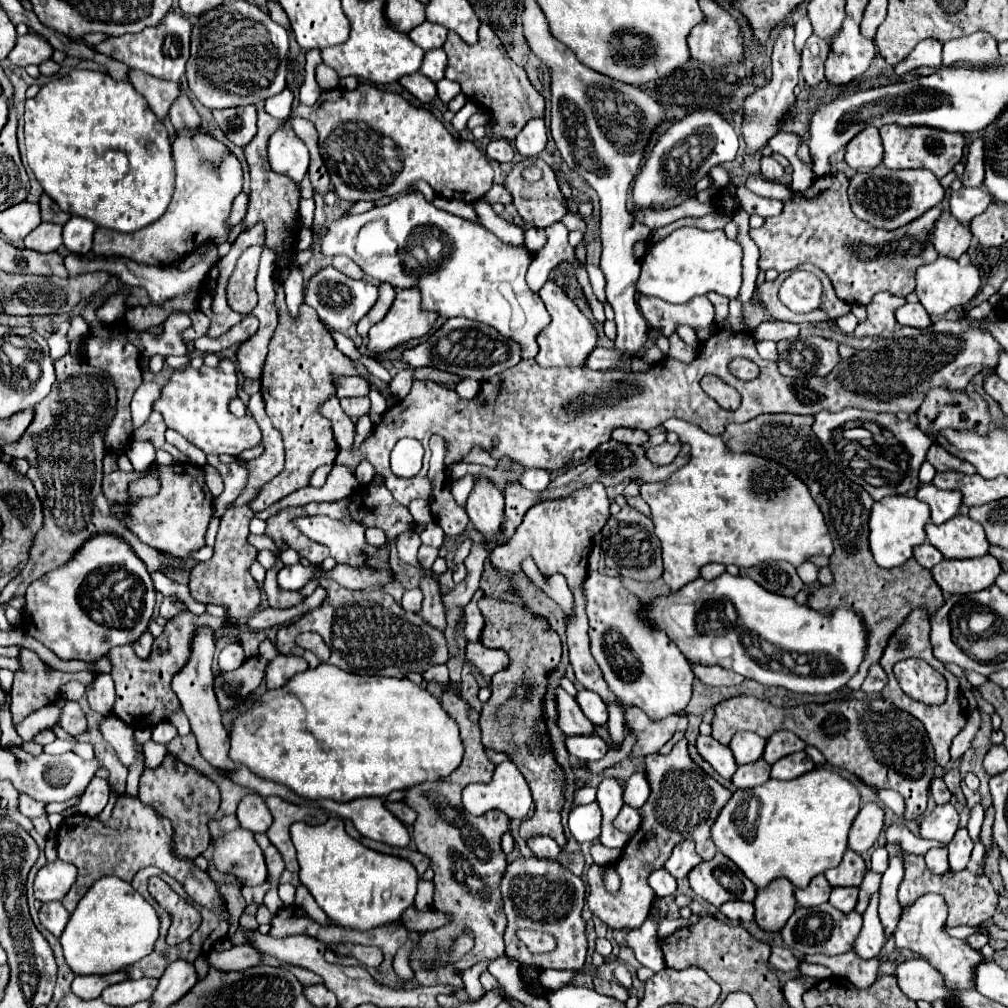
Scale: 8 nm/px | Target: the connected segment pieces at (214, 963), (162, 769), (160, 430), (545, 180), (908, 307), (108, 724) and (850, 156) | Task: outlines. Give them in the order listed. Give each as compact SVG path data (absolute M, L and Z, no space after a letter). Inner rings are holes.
M242 945L226 951L212 951L206 957L206 963L218 971L242 971L260 963L260 955L254 947Z
M166 755L158 769L146 769L140 777L138 797L150 803L162 817L168 817L174 827L174 851L178 857L194 859L202 855L210 843L208 821L216 815L220 805L220 791L212 779L198 773L194 767Z
M155 411L155 414L151 414L148 420L140 428L134 430L132 439L134 441L148 441L148 443L156 445L156 449L164 449L164 451L170 453L175 460L179 462L187 461L187 458L182 452L166 442L166 429L167 427L162 415Z
M539 157L525 158L522 163L514 165L512 173L510 173L508 179L506 179L506 189L512 193L514 203L518 205L518 215L520 215L526 223L532 223L534 227L548 227L548 225L560 221L560 219L568 213L568 207L566 207L566 201L564 201L564 197L562 197L562 193L560 193L558 183L556 183L554 171ZM532 165L539 167L543 173L542 179L536 181L536 183L530 183L530 181L522 179L522 171L524 171L527 166Z
M906 303L902 307L898 307L896 311L896 321L900 325L908 325L908 327L918 327L918 329L924 329L928 327L932 321L930 321L930 315L926 313L926 309L920 305L920 303Z
M114 715L104 717L98 729L100 729L102 737L114 747L114 751L116 751L118 757L120 757L120 761L122 761L126 767L130 767L130 765L134 763L134 755L136 755L136 751L134 751L134 747L132 747L132 745L134 745L134 741L132 741L134 731L132 731L124 721L120 721L120 719L114 717Z
M866 127L862 133L858 133L848 145L844 161L854 171L870 171L882 163L882 139L876 127Z

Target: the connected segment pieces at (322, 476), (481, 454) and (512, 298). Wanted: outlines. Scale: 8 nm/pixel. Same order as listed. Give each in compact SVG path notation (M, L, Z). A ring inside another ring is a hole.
M322 465L322 467L318 467L316 471L314 471L314 475L312 475L312 479L310 479L310 485L312 487L322 487L324 485L324 481L326 481L326 477L328 477L328 473L330 473L330 465Z
M474 447L474 449L470 451L470 455L466 457L466 461L468 461L468 463L482 463L482 465L486 465L486 467L496 467L496 461L494 461L484 449L480 449L480 447Z
M420 191L404 193L392 199L392 203L374 207L362 215L348 215L332 221L328 225L326 235L322 237L322 253L328 257L346 255L354 259L362 271L378 281L388 281L396 289L404 287L420 287L422 293L422 309L438 311L442 317L466 317L478 323L486 323L502 337L514 339L522 345L522 357L534 359L538 353L536 337L550 323L550 315L538 293L530 291L526 285L526 271L532 263L532 253L526 247L514 247L502 243L496 235L474 221L466 221L452 213L436 209ZM384 219L388 221L388 231L392 239L398 243L398 251L394 255L376 255L370 259L362 259L354 251L356 231L360 231L366 223ZM418 233L436 233L446 235L450 239L450 255L440 261L432 261L424 247L412 241Z

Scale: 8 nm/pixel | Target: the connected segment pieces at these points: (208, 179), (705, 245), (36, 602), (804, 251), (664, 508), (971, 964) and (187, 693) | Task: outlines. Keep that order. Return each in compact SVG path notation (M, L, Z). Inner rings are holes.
M202 131L178 133L172 143L176 161L176 191L166 213L152 225L134 233L118 233L110 229L96 229L92 253L110 257L120 255L148 265L170 265L182 261L190 251L208 241L224 243L230 229L224 225L232 209L234 197L242 191L242 167L240 161L228 151L228 147Z
M694 227L676 229L664 241L656 243L646 259L642 261L642 275L638 281L638 293L660 297L670 303L688 303L696 295L706 295L708 291L716 291L730 299L729 314L720 325L720 331L740 333L748 331L742 317L742 303L736 301L740 291L740 275L742 275L742 251L740 245L718 231L702 231Z
M110 533L94 535L90 541L86 541L80 547L80 551L70 559L70 563L30 583L26 591L26 607L24 607L24 617L28 619L26 631L32 633L32 637L44 643L50 651L54 651L60 659L96 661L116 645L138 641L148 627L148 621L154 611L154 603L156 603L156 589L152 585L152 579L146 573L146 565L134 555L130 545ZM134 593L136 593L136 603L130 601L130 595Z
M838 171L834 175L826 175L826 177L816 177L814 183L810 185L810 189L806 189L806 191L796 193L790 189L790 185L786 185L786 189L790 191L790 201L784 201L782 213L778 217L768 217L760 229L750 229L750 239L760 249L758 265L762 271L776 269L778 273L782 273L782 271L792 271L802 263L812 263L830 277L832 287L842 301L846 301L850 305L868 305L872 295L880 293L880 291L888 291L898 297L910 295L914 291L916 269L920 265L932 263L938 257L928 235L930 235L930 229L934 227L934 221L942 213L940 207L926 211L922 217L918 217L916 221L912 221L904 227L898 227L894 231L882 231L882 229L874 229L870 223L858 219L850 211L850 203L848 203L848 195L846 195L848 177L842 171Z
M671 417L663 426L666 431L678 433L680 441L692 447L690 461L674 471L666 481L640 485L640 497L650 505L650 519L654 523L656 537L662 543L664 581L672 591L678 591L686 583L694 581L700 567L712 561L724 565L732 563L736 567L752 567L764 561L788 561L798 567L812 555L832 555L832 539L822 511L810 497L808 487L788 469L758 455L730 453L720 437L702 433L698 427L682 419Z
M926 893L922 897L918 897L914 903L910 903L910 907L902 909L902 919L894 931L894 939L896 939L896 947L908 947L916 953L920 953L934 969L938 969L948 987L956 987L956 989L972 989L974 987L974 967L984 961L984 957L974 951L972 947L966 945L966 941L962 939L954 939L948 933L944 933L944 925L946 925L946 903L942 899L942 895L936 893Z
M198 629L194 641L192 641L192 657L188 661L188 665L174 675L172 679L172 689L176 693L176 697L180 699L182 711L186 713L186 717L190 719L192 725L192 733L196 735L198 741L198 749L200 755L214 765L216 769L224 771L224 773L232 773L238 769L238 765L230 759L228 751L230 751L230 737L228 731L222 725L220 719L220 709L218 709L218 701L216 695L212 691L212 681L214 681L214 673L212 673L212 655L214 655L214 637L208 629Z

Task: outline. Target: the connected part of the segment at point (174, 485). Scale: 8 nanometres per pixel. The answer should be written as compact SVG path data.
M192 463L156 465L156 475L160 479L160 491L154 497L134 499L130 515L126 517L126 527L146 545L186 559L192 551L204 547L206 527L212 517L212 493L204 481L204 469Z

